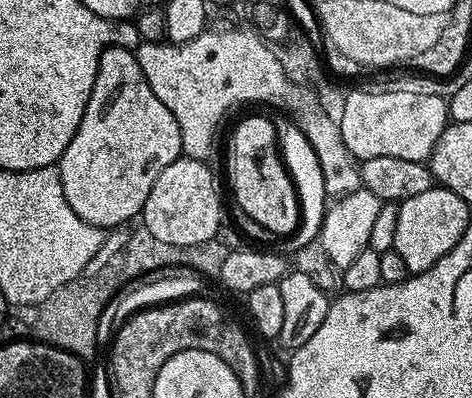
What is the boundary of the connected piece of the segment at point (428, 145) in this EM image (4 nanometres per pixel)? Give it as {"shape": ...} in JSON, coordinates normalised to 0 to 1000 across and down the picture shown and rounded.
{"shape":[[[758,221],[725,251],[725,284],[712,299],[729,367],[737,367],[752,402],[780,397],[858,397],[862,407],[909,405],[915,377],[947,312],[953,276],[943,249],[919,231],[867,231],[843,221],[837,231],[773,231]]]}

